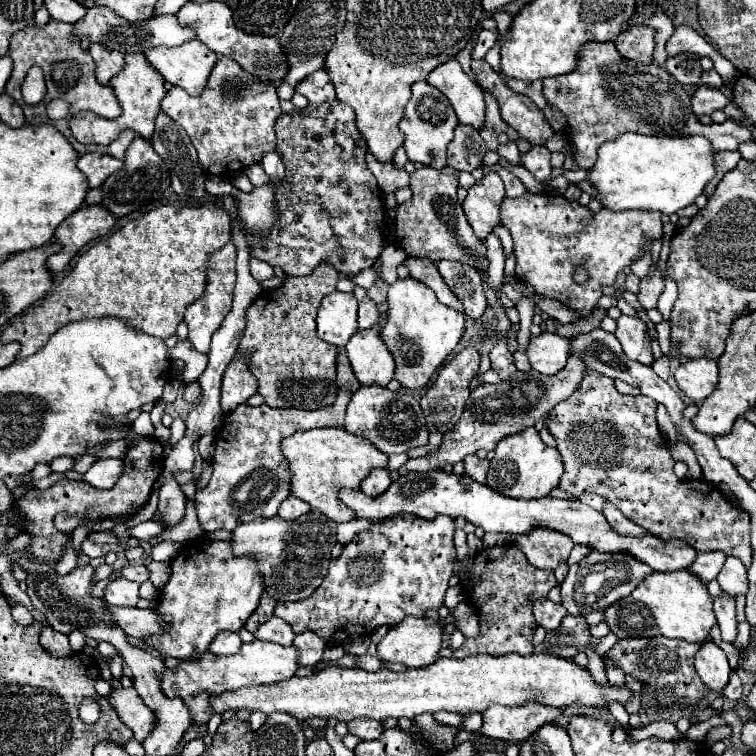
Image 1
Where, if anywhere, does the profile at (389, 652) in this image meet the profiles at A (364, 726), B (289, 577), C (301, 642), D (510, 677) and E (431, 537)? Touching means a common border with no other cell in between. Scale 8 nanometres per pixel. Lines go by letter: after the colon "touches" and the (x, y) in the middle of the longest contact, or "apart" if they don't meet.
A: apart
B: apart
C: apart
D: touches (423, 665)
E: touches (404, 618)

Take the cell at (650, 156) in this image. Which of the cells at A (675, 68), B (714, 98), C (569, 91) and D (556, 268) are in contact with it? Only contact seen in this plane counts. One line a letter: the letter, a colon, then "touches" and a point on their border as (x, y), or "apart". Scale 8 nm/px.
A: apart
B: apart
C: touches (652, 135)
D: touches (632, 210)

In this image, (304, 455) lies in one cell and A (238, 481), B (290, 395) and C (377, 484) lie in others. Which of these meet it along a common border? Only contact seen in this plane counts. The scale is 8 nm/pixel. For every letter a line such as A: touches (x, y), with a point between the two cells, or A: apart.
A: touches (291, 435)
B: apart
C: touches (368, 474)

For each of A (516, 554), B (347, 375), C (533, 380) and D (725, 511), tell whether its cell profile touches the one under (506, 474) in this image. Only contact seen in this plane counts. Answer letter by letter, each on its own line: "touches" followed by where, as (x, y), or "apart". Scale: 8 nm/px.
A: apart
B: apart
C: touches (512, 435)
D: touches (562, 464)

